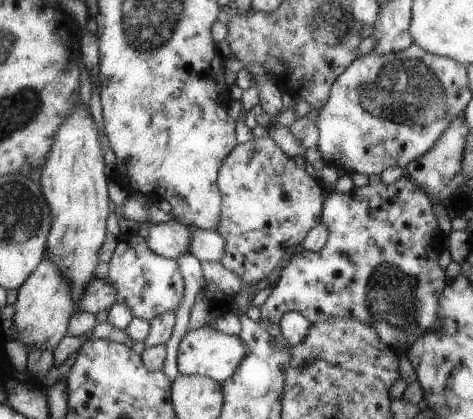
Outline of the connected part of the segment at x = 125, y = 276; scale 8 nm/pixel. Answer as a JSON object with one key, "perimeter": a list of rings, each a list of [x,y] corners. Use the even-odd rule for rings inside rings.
{"perimeter":[[[136,232],[120,234],[108,263],[104,280],[115,288],[116,302],[127,305],[136,318],[149,321],[163,312],[175,311],[183,293],[183,280],[177,263],[174,259],[153,253],[147,247],[145,238]]]}

